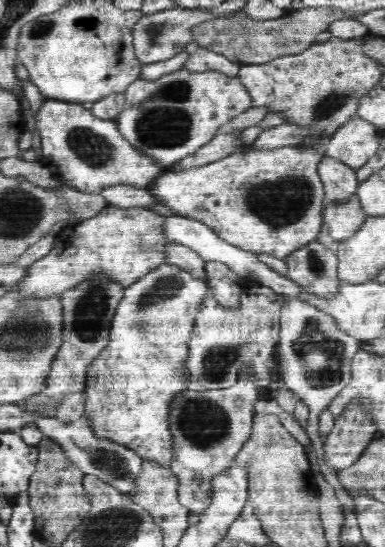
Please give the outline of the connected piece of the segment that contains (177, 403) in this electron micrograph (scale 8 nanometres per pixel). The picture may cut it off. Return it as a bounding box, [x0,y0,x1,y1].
[165,376,257,515]

